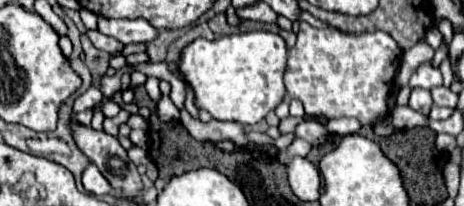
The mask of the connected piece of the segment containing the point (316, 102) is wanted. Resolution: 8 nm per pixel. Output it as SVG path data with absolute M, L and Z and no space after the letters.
M300 23L296 45L288 51L284 81L288 95L300 99L310 117L354 117L362 125L374 125L390 111L388 97L400 57L400 45L386 31L354 35L336 27L316 29L308 23Z

